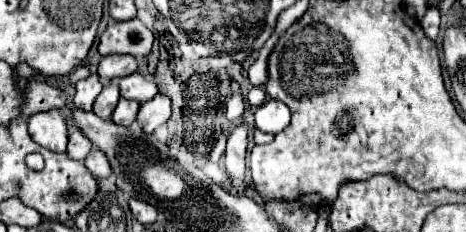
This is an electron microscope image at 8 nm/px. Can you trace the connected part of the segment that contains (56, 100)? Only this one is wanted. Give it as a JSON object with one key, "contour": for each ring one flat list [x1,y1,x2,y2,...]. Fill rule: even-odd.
{"contour":[[29,82,29,88,25,90,25,106,23,114,33,116,35,112,51,110,51,108,63,108,67,104,67,94,47,82]]}

